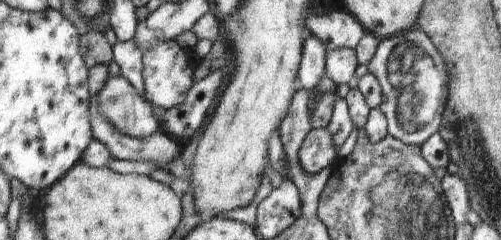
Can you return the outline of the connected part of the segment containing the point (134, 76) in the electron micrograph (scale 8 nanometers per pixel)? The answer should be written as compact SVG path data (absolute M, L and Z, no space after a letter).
M134 41L120 42L113 46L113 61L120 66L121 74L143 96L143 52Z

